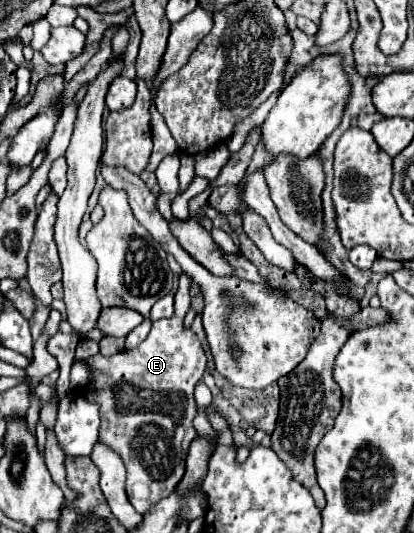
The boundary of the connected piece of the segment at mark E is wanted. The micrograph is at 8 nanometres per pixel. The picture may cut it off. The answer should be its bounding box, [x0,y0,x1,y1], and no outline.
[81,273,207,515]

